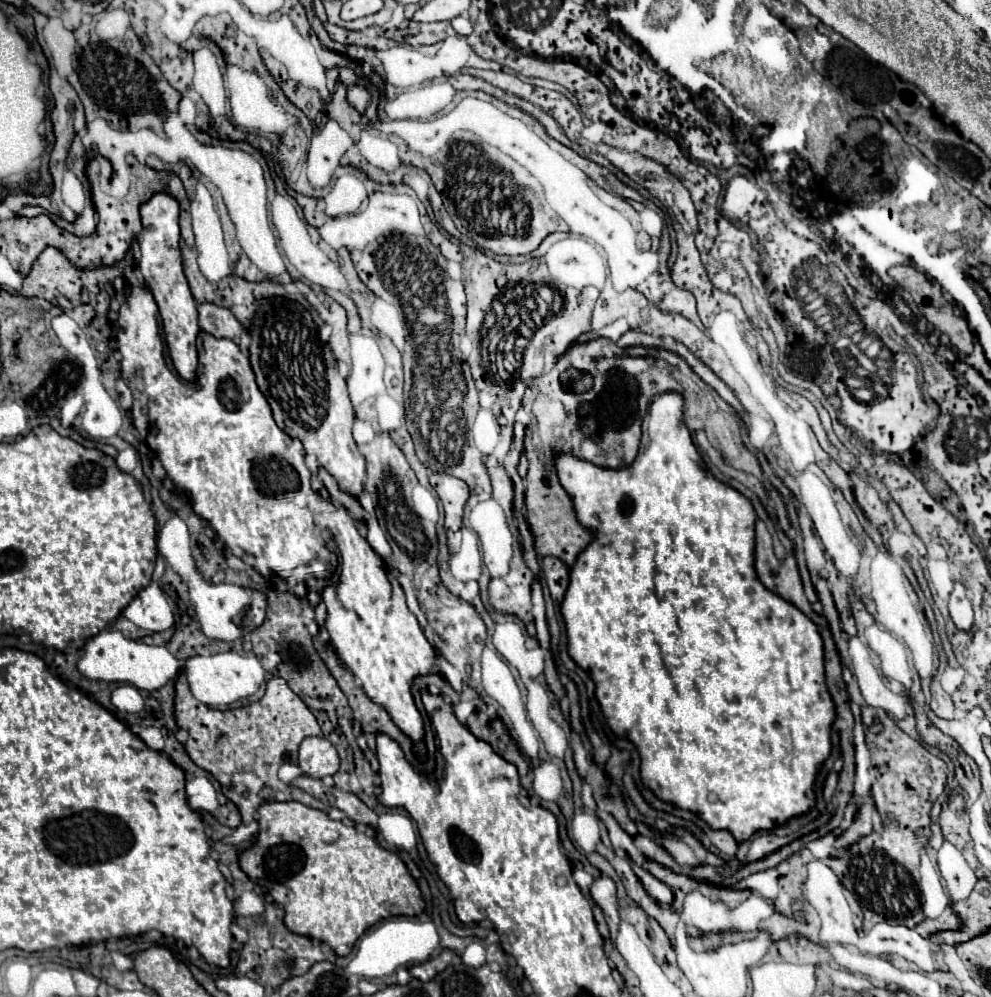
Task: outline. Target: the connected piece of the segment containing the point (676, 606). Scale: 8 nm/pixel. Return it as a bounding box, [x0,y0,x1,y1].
[556,395,834,843]

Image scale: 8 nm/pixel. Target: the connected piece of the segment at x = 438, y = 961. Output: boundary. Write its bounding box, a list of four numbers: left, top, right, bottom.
[410,949,454,981]

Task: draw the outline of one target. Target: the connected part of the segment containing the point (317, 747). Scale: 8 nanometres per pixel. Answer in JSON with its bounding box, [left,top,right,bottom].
[298,737,338,779]

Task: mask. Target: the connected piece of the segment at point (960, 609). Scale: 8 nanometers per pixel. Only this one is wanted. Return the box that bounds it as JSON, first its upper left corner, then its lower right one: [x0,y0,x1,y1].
[950,583,974,631]

